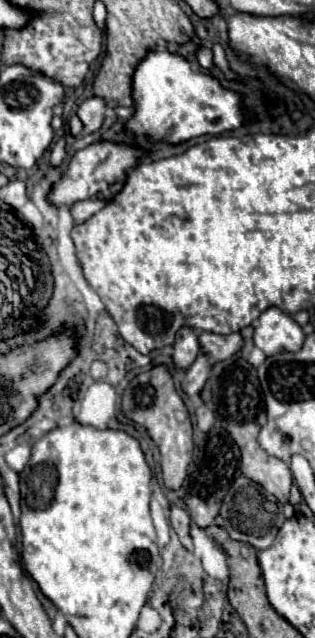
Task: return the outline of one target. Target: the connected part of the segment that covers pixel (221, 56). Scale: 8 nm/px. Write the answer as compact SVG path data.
M219 43L213 45L213 61L215 61L215 65L219 65L219 67L225 71L227 77L235 77L235 75L231 73L231 69L229 69L229 63L227 63L227 59L225 59L225 51L223 51L223 47L221 47Z

